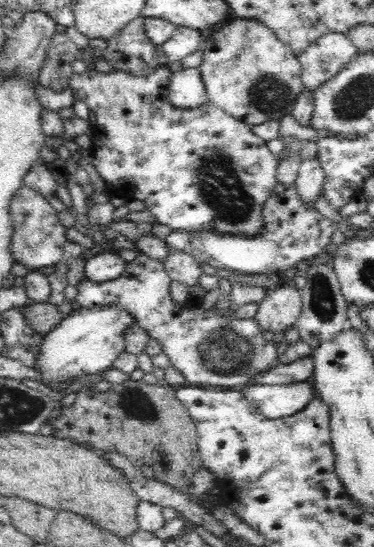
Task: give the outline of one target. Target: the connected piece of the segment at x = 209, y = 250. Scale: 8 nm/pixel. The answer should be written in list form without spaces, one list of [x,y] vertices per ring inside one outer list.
[[[277,182],[272,194],[264,203],[262,216],[263,229],[254,236],[224,234],[213,230],[175,231],[166,237],[166,242],[177,251],[184,251],[193,256],[197,263],[207,263],[215,269],[229,269],[237,273],[261,273],[269,275],[277,271],[293,269],[304,259],[313,259],[320,255],[331,243],[331,235],[342,228],[342,224],[331,221],[323,216],[313,206],[305,203],[299,197],[294,183]]]

